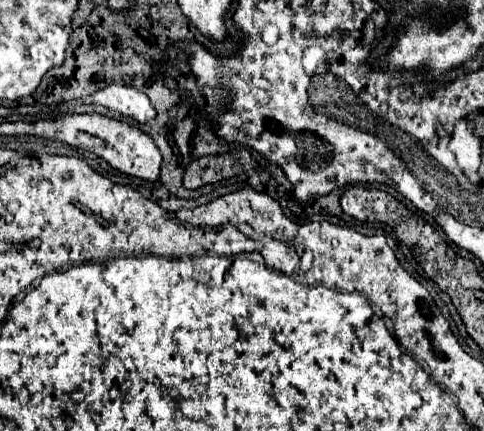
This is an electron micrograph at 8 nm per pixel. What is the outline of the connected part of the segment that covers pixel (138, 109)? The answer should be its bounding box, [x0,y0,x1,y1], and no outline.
[87,85,155,123]

